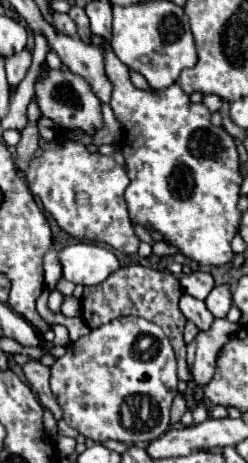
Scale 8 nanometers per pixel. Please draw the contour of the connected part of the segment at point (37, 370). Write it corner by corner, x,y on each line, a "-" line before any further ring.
36,359
26,361
26,363
22,365
22,369
24,369
24,375
26,375
28,385
32,387
32,391
36,391
42,407
50,409
56,419
62,419
62,411
60,411
60,407
58,407
58,403
56,403
56,399
54,399
54,395
52,395
52,391
50,391
50,383
48,383
48,379
50,379
50,369
44,367
44,365
42,365
40,361
36,361

